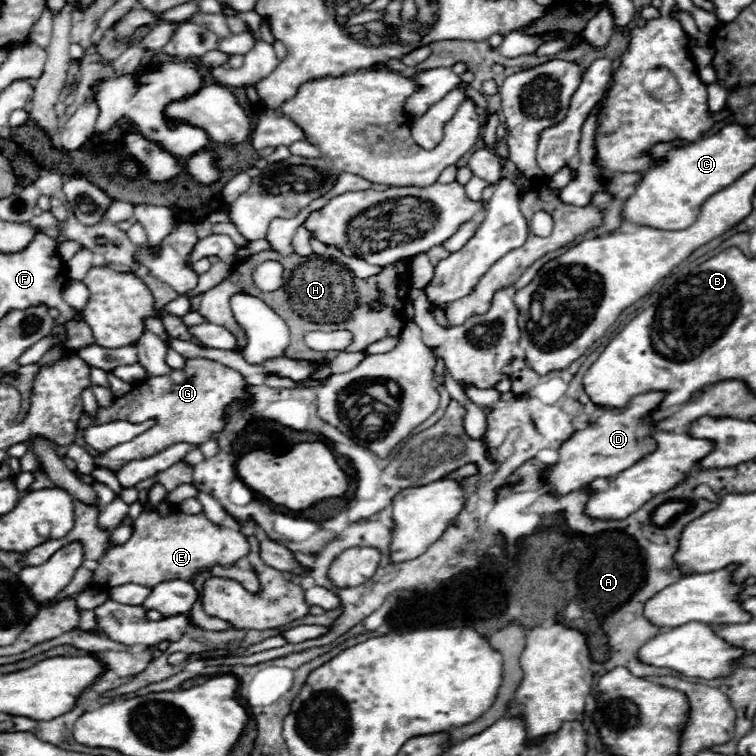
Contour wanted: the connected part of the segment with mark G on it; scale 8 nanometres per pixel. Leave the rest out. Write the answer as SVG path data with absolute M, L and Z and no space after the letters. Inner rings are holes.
M188 359L186 367L182 371L172 371L168 377L150 377L150 379L134 385L128 395L114 399L114 403L110 407L98 409L96 419L82 415L80 425L78 425L76 443L82 445L94 457L98 467L106 467L116 473L126 463L152 457L174 443L184 441L184 443L200 447L204 441L208 441L212 435L216 435L224 429L224 425L228 421L228 407L232 403L240 403L244 409L252 401L254 401L254 397L248 393L248 383L246 383L244 375L240 375L238 371L234 371L226 365L220 365L216 361L210 361L210 359ZM152 417L156 419L156 425L152 429L144 431L142 435L134 437L128 443L108 449L106 453L98 453L98 451L90 449L84 441L84 429L90 425L110 423L110 421L118 421L118 419L140 423L140 421L152 419Z

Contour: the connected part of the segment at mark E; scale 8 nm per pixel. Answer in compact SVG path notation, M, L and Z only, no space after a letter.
M172 509L168 517L160 517L156 511L140 513L134 523L132 537L118 547L110 547L104 553L100 565L94 571L94 585L116 587L126 583L138 583L156 587L170 579L192 581L194 575L210 571L216 565L230 567L238 559L250 553L246 535L240 529L218 527L210 523L204 513L186 515L180 509Z

